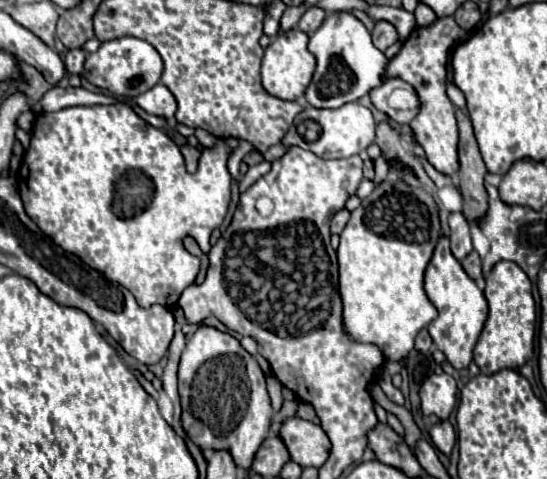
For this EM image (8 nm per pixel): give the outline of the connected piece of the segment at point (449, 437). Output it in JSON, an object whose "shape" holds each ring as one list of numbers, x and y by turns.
{"shape":[[443,421,441,425,433,425,431,427,431,441,435,443,435,447,445,453,451,455,453,447,455,447,455,431,451,427,449,421]]}

